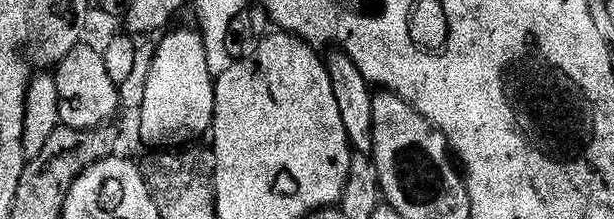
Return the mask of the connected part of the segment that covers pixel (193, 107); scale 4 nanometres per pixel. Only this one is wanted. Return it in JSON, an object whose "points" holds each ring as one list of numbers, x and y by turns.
{"points":[[170,31,157,43,148,73,148,83,145,85,144,103,137,112,139,135,149,146,155,147,151,149,186,148,199,141,202,135,206,136,211,130,211,122,215,119,215,85,206,64,205,45,202,44,199,31]]}

